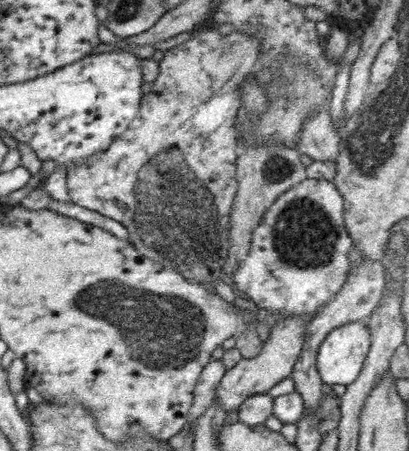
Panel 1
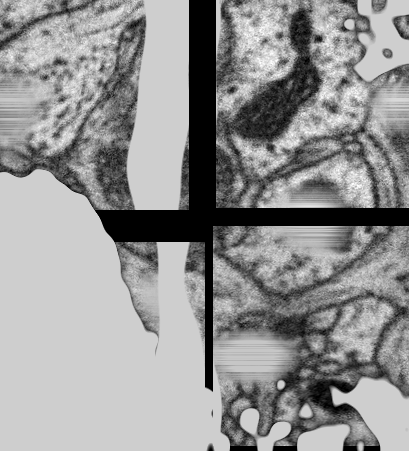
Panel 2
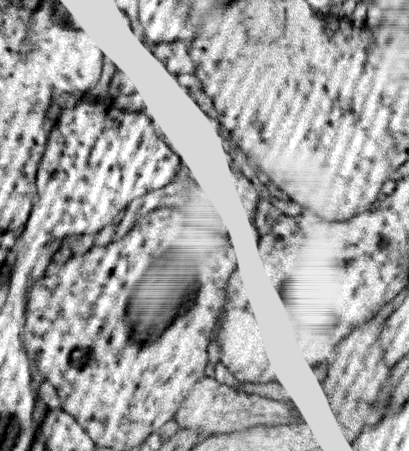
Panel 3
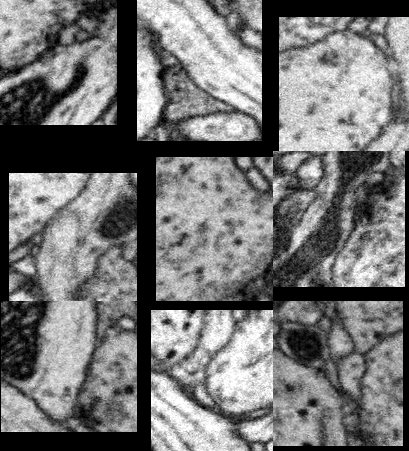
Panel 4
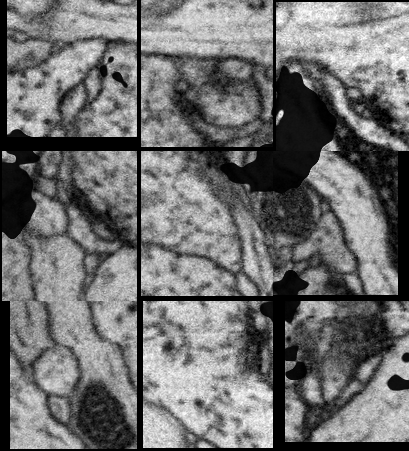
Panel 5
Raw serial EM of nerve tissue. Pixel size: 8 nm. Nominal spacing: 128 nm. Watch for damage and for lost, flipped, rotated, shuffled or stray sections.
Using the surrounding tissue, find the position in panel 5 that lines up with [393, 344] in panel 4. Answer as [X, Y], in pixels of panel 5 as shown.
[205, 266]

